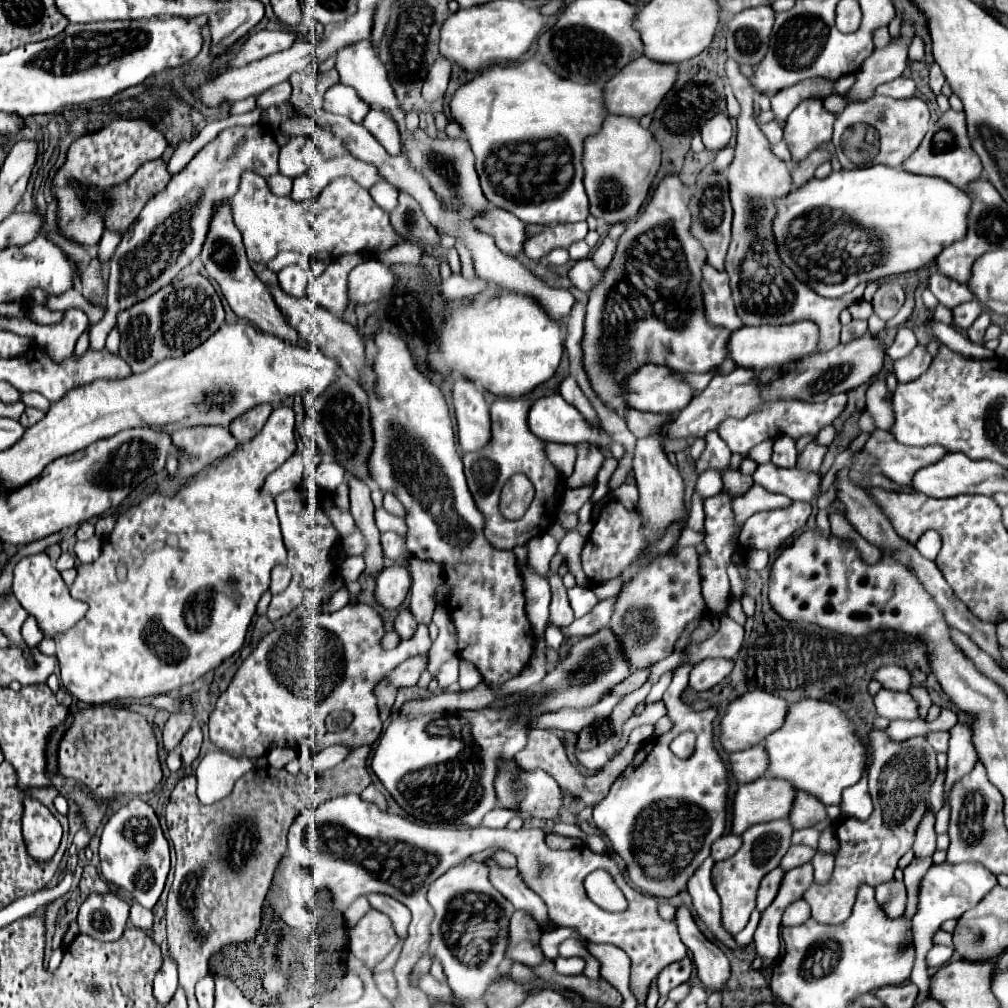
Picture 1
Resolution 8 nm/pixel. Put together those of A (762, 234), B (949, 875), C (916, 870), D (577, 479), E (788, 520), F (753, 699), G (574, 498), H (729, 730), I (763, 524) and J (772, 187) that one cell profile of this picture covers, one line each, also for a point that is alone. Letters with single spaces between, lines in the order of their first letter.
A J
B
C
D
E I
F H
G

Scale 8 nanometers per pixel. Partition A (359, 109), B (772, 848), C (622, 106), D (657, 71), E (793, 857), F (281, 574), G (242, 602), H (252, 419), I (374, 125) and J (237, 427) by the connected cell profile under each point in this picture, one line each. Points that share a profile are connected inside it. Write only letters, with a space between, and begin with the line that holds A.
A
B
C D
E
F
G
H J
I

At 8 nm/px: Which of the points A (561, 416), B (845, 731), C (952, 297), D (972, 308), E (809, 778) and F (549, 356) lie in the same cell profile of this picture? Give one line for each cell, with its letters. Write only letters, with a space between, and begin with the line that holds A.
A
B E
C
D
F

